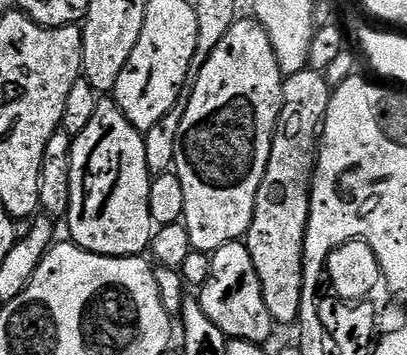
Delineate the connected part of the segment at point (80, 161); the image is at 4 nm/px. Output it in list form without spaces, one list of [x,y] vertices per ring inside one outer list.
[[[99,99],[96,106],[96,114],[92,114],[92,122],[84,126],[79,136],[73,137],[70,148],[70,236],[69,239],[77,244],[79,248],[95,252],[101,256],[142,256],[151,247],[151,241],[155,236],[156,221],[150,217],[148,210],[148,190],[150,189],[151,174],[148,170],[148,158],[144,154],[146,145],[143,133],[137,132],[132,125],[126,121],[126,115],[118,109],[113,99]]]

